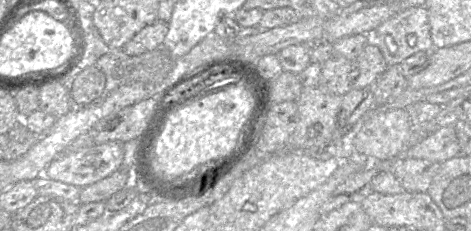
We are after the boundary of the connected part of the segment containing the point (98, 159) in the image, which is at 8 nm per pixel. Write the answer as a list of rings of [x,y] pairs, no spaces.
[[[94,143],[74,152],[63,152],[47,166],[43,175],[83,188],[110,176],[123,166],[123,160],[122,143]]]

